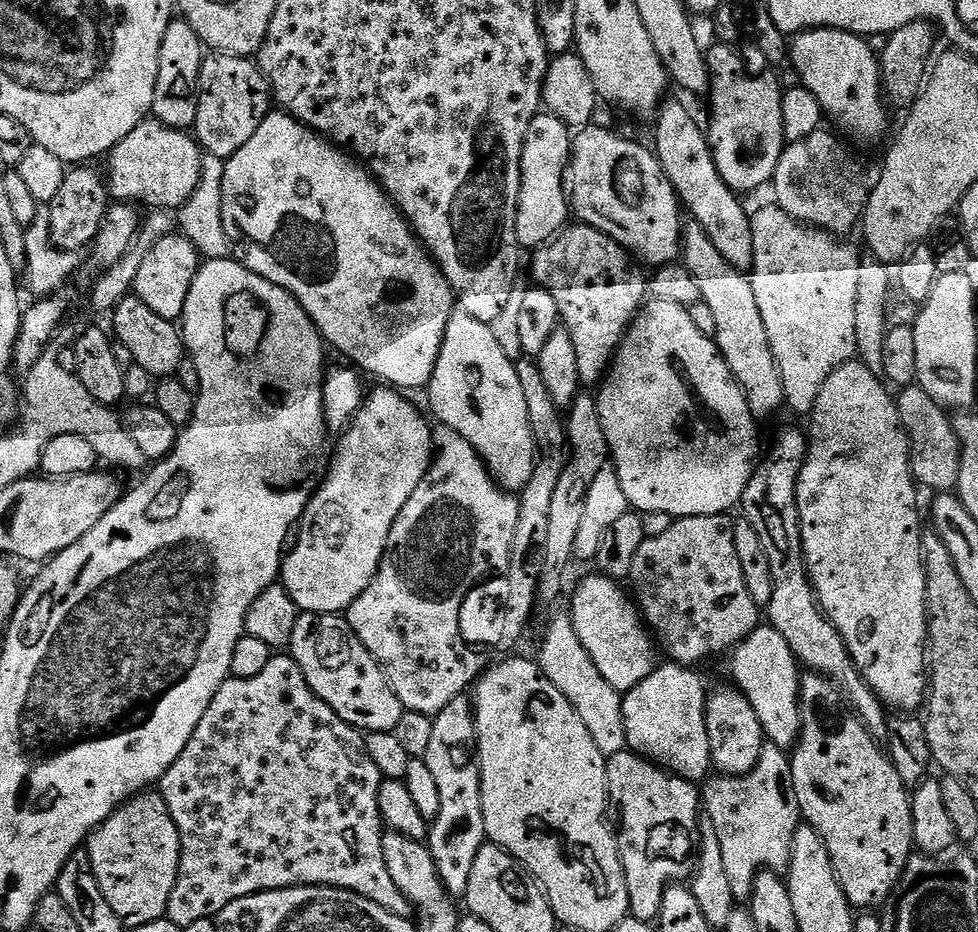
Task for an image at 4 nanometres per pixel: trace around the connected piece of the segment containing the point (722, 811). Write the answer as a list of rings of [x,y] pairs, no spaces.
[[[765,743],[760,757],[744,776],[713,775],[713,780],[705,779],[702,784],[702,808],[706,819],[714,822],[714,830],[718,830],[718,842],[722,846],[722,859],[730,890],[738,902],[749,899],[754,886],[754,878],[759,872],[787,873],[788,863],[792,857],[794,834],[801,827],[802,817],[798,806],[798,794],[794,794],[794,774],[789,753],[777,744]]]

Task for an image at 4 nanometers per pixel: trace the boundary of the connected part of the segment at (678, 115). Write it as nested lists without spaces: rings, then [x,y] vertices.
[[[665,99],[655,113],[656,144],[654,151],[666,178],[674,186],[683,211],[693,216],[698,227],[714,244],[718,254],[730,266],[747,273],[754,258],[754,238],[752,237],[752,217],[749,209],[744,209],[741,197],[722,182],[718,166],[712,157],[705,129],[688,113],[688,108],[680,100]]]

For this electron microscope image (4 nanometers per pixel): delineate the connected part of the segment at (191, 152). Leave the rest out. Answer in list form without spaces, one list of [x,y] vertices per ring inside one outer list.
[[[145,118],[106,157],[109,197],[136,206],[144,203],[148,210],[178,210],[196,189],[203,160],[199,143],[187,131],[166,126],[155,118]]]

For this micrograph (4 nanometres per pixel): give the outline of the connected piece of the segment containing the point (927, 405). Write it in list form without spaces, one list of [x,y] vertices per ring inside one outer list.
[[[919,386],[899,389],[895,402],[900,415],[900,425],[908,436],[908,451],[912,454],[912,474],[917,485],[921,489],[933,488],[933,493],[936,494],[951,493],[960,474],[960,443],[952,425],[952,416]]]

